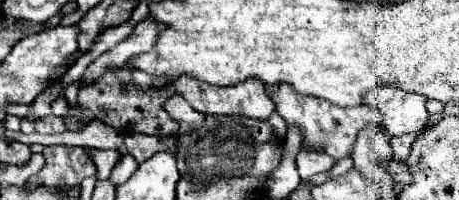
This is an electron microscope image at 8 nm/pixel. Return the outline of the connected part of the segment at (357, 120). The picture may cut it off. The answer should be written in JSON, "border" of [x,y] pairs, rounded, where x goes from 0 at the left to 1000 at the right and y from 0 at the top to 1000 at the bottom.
{"border":[[[582,425],[582,475],[599,515],[603,565],[625,605],[625,625],[651,625],[660,645],[660,745],[704,755],[734,805],[765,785],[778,665],[791,635],[830,605],[826,555],[813,555],[795,515],[778,525],[778,535],[739,535],[708,495],[669,485],[669,475],[660,485],[660,475],[643,465],[630,425]]]}

